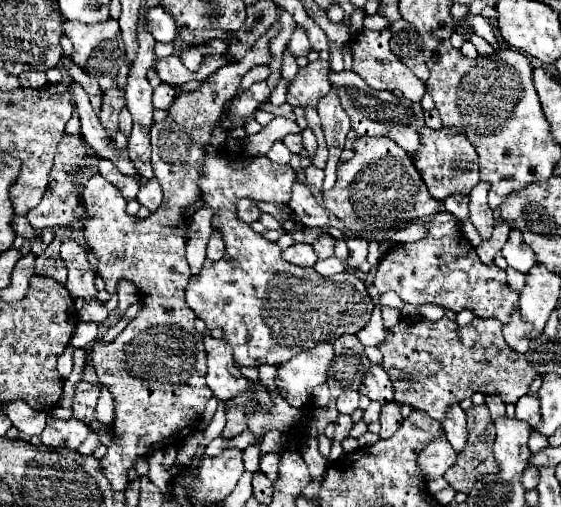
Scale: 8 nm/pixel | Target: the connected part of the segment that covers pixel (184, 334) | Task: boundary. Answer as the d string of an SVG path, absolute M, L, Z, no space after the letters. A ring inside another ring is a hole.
M277 17L277 23L273 23L273 27L269 27L269 31L253 45L253 51L249 51L249 55L245 55L245 59L241 59L237 63L229 63L229 65L221 67L219 71L215 71L211 77L207 77L207 81L201 85L201 89L197 89L193 93L179 93L175 97L173 105L169 107L167 119L161 123L153 123L153 127L151 127L151 149L153 149L151 161L153 161L153 171L163 187L163 203L155 213L151 214L149 219L139 219L139 217L127 215L125 199L121 197L117 187L107 183L101 175L93 175L83 185L83 203L85 203L85 211L89 213L89 219L85 223L85 241L93 249L93 253L99 257L99 275L105 281L105 290L113 294L116 292L119 281L129 280L139 287L141 303L143 303L139 315L133 319L133 323L127 325L127 329L123 329L115 337L115 341L111 341L109 345L99 341L93 347L89 347L89 351L85 355L85 365L91 363L95 367L99 385L91 385L81 379L75 385L75 397L73 397L73 417L81 419L83 423L91 423L95 419L93 413L95 413L95 405L97 405L101 387L109 389L109 393L113 395L113 401L115 401L113 453L107 453L99 461L113 491L127 489L127 483L129 483L127 471L129 471L129 467L133 467L133 463L139 457L145 457L157 449L173 445L179 437L189 435L193 431L193 425L197 429L199 419L205 411L205 403L213 397L213 391L209 391L209 387L205 385L207 365L205 365L203 335L199 335L195 331L195 315L185 303L189 265L185 259L185 237L183 235L187 233L185 226L190 215L183 211L183 207L201 197L201 191L197 187L199 173L201 173L199 169L205 159L205 145L211 139L211 129L219 121L223 105L235 95L235 91L241 83L241 77L249 69L271 63L273 57L269 51L269 43L273 37L279 35L279 31L281 31L281 23Z

